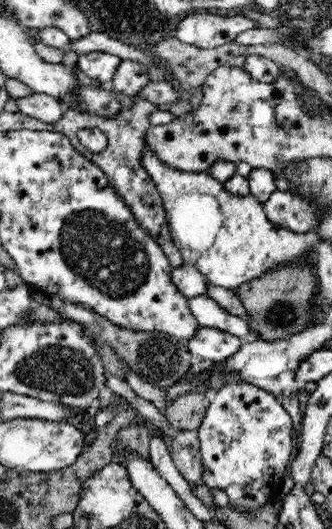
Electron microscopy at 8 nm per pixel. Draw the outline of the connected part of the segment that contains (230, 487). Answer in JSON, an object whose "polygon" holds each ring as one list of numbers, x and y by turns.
{"polygon":[[229,383,211,395,205,418,198,433,203,482,205,486,221,489,229,495,229,506,241,511,254,511,267,503,279,503,285,470,293,450,293,421,273,393,249,383]]}

